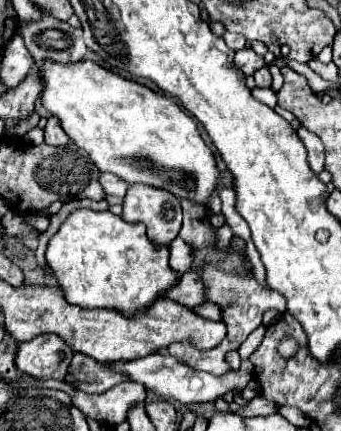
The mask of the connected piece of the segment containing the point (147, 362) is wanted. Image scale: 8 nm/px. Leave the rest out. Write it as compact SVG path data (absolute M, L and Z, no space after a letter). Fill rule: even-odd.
M154 353L136 361L126 361L126 363L112 363L112 367L120 373L126 373L132 381L142 383L146 389L150 389L152 393L164 397L164 399L176 399L180 403L192 405L192 403L208 403L208 401L216 401L218 397L226 395L226 393L234 393L234 401L238 405L244 405L246 402L242 399L242 389L250 383L250 375L254 375L252 363L248 359L242 361L238 371L228 371L224 375L212 375L206 371L198 371L194 367L188 367L186 363L178 361L176 357L168 355L168 353Z

